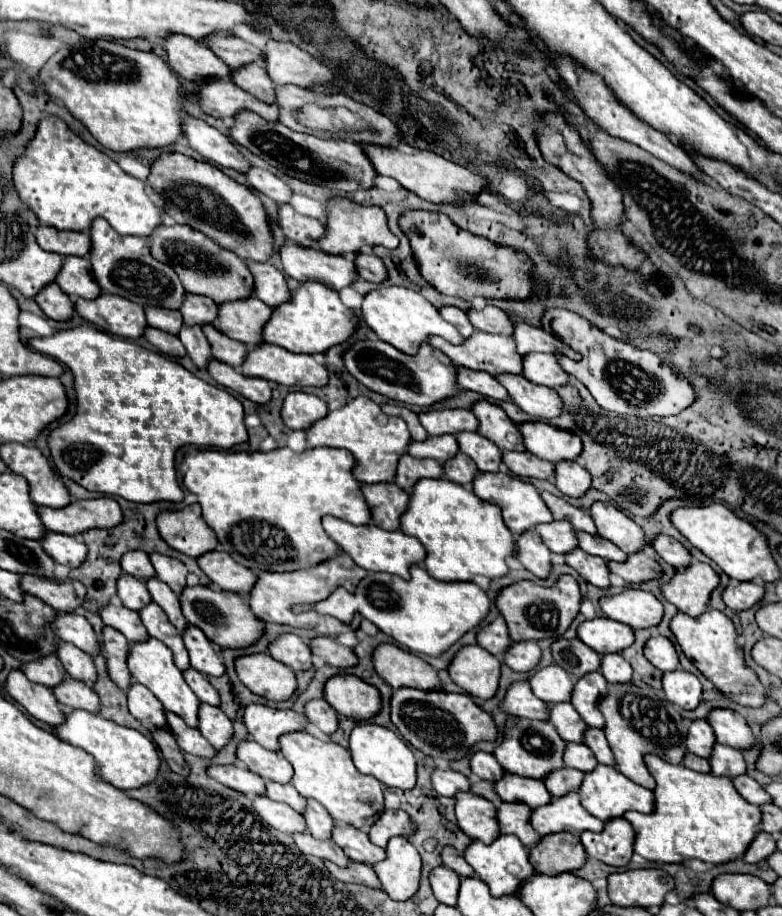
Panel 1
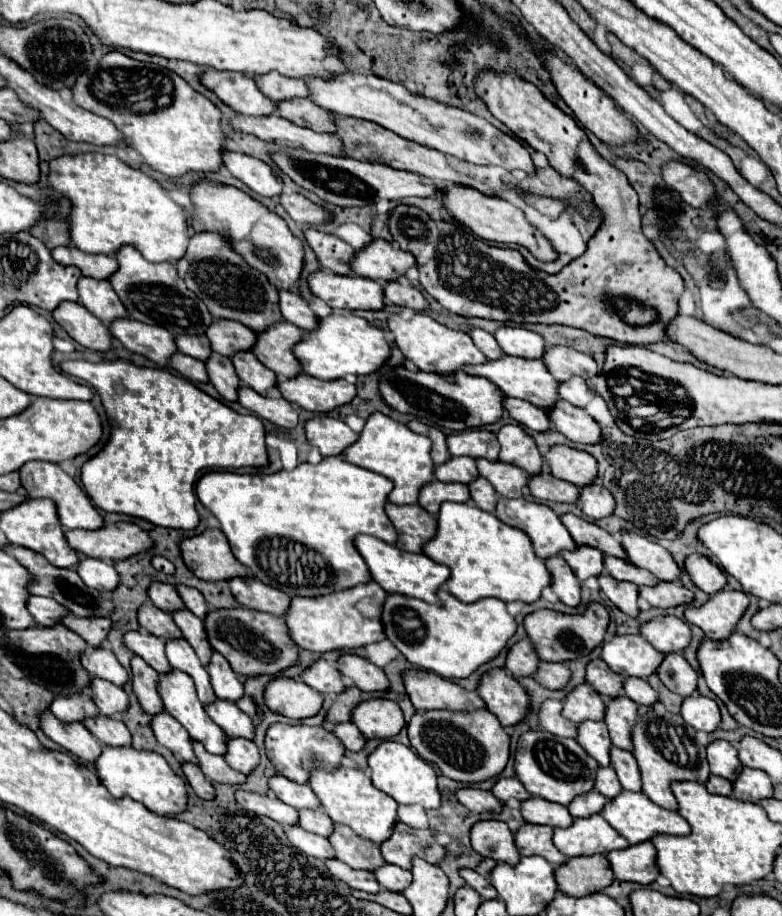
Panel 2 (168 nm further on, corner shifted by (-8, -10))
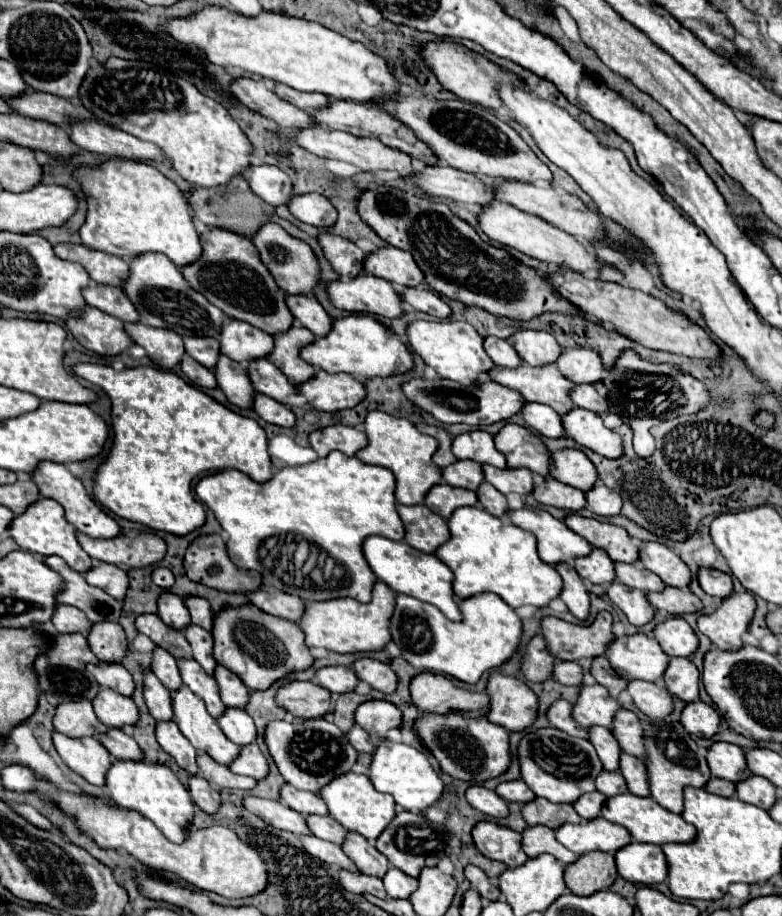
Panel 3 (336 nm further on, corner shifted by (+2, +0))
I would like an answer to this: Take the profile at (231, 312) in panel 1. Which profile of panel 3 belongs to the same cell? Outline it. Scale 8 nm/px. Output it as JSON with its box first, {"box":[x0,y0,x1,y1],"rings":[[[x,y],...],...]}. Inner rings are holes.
{"box":[267,324,315,382],"rings":[[[293,324],[287,332],[273,334],[273,354],[269,354],[267,360],[271,360],[281,372],[289,378],[289,382],[305,382],[315,374],[315,368],[299,358],[299,348],[313,342],[313,332]]]}

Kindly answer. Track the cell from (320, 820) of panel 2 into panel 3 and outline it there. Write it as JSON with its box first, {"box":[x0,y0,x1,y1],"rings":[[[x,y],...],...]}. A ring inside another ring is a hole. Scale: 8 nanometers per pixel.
{"box":[305,814,345,844],"rings":[[[309,814],[309,816],[305,816],[305,822],[307,822],[307,826],[309,826],[309,830],[315,834],[315,836],[319,836],[319,838],[323,838],[323,840],[329,840],[329,842],[335,842],[335,844],[341,844],[343,842],[343,838],[345,838],[345,828],[337,822],[337,820],[333,820],[331,816],[313,816],[313,814]]]}

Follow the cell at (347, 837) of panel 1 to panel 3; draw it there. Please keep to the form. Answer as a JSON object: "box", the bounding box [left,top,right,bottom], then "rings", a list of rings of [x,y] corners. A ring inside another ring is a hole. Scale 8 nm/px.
{"box":[385,868,417,898],"rings":[[[389,868],[385,872],[385,890],[391,898],[409,898],[411,892],[417,888],[417,880],[405,876],[401,870],[397,868]]]}

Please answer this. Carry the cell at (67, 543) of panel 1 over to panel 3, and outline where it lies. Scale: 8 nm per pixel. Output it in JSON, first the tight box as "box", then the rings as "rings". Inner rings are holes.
{"box":[83,562,129,600],"rings":[[[99,562],[99,564],[91,566],[83,576],[91,586],[97,586],[97,588],[105,590],[107,594],[111,594],[113,598],[119,598],[119,600],[123,600],[127,584],[129,584],[127,574],[121,568],[105,564],[105,562]]]}

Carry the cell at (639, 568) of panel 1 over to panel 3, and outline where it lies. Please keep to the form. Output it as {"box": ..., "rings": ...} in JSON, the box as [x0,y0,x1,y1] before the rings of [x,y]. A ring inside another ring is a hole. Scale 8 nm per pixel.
{"box":[645,586,703,616],"rings":[[[665,586],[661,594],[645,594],[651,602],[653,608],[665,610],[671,616],[685,614],[685,612],[699,612],[703,608],[701,600],[689,590],[689,588],[675,588],[675,586]]]}

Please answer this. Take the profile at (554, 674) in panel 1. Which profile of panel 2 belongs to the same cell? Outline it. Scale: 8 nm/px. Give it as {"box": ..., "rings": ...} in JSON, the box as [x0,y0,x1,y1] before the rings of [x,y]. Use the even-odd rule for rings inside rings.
{"box":[563,686,605,724],"rings":[[[577,686],[563,702],[563,716],[567,716],[575,724],[581,724],[585,720],[603,720],[605,700],[599,692],[595,692],[593,686]]]}

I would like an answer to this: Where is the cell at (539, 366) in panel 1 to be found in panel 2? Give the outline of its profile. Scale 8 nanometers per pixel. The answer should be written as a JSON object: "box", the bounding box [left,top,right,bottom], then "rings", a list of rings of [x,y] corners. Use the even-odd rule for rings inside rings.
{"box":[559,376,595,408],"rings":[[[575,376],[575,380],[569,380],[567,384],[561,384],[561,386],[559,386],[559,396],[561,396],[563,400],[571,402],[573,406],[585,408],[585,406],[593,400],[595,392],[593,392],[593,388],[591,388],[583,378]]]}

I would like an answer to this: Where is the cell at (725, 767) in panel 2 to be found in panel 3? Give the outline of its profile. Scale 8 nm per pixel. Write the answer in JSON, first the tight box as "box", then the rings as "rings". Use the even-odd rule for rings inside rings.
{"box":[707,742,751,782],"rings":[[[713,742],[707,750],[707,764],[713,776],[725,778],[729,782],[741,782],[751,774],[745,764],[743,750],[729,742]]]}

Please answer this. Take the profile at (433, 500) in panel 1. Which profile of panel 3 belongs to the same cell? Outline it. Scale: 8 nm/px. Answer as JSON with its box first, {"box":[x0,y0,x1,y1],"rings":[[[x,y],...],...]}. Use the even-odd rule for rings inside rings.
{"box":[435,506,561,608],"rings":[[[463,506],[463,508],[453,510],[453,514],[447,520],[447,526],[449,526],[451,536],[445,544],[441,544],[435,550],[435,556],[451,568],[451,572],[455,576],[453,578],[453,592],[459,598],[469,598],[479,592],[495,592],[511,608],[519,608],[523,604],[547,606],[551,602],[551,598],[559,596],[561,576],[557,574],[557,570],[553,566],[549,566],[547,562],[541,562],[541,558],[537,556],[535,538],[527,530],[521,530],[519,526],[515,526],[503,518],[491,516],[489,512],[485,512],[483,508],[477,508],[477,506]]]}

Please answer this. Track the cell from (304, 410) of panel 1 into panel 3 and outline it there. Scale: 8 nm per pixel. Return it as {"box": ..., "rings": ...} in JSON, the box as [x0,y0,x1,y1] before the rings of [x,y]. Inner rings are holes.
{"box":[309,424,365,458],"rings":[[[333,424],[309,434],[309,444],[319,458],[325,458],[329,452],[339,450],[347,456],[353,456],[361,446],[365,446],[365,434],[353,426]]]}

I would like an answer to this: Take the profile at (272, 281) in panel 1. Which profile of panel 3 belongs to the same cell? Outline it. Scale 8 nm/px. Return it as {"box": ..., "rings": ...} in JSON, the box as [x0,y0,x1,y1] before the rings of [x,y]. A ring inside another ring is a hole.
{"box":[285,294,331,336],"rings":[[[287,294],[285,304],[291,310],[293,318],[301,326],[309,328],[315,336],[325,336],[329,332],[331,318],[323,310],[323,306],[315,300],[315,296],[307,296],[307,294]]]}

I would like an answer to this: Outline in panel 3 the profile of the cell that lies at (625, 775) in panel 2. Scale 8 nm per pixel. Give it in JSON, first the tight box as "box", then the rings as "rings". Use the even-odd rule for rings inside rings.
{"box":[619,752,649,796],"rings":[[[621,752],[619,772],[623,774],[629,792],[633,792],[633,794],[637,794],[637,796],[649,796],[649,788],[647,788],[647,772],[645,772],[643,760],[633,758],[631,754],[623,754],[623,752]]]}

